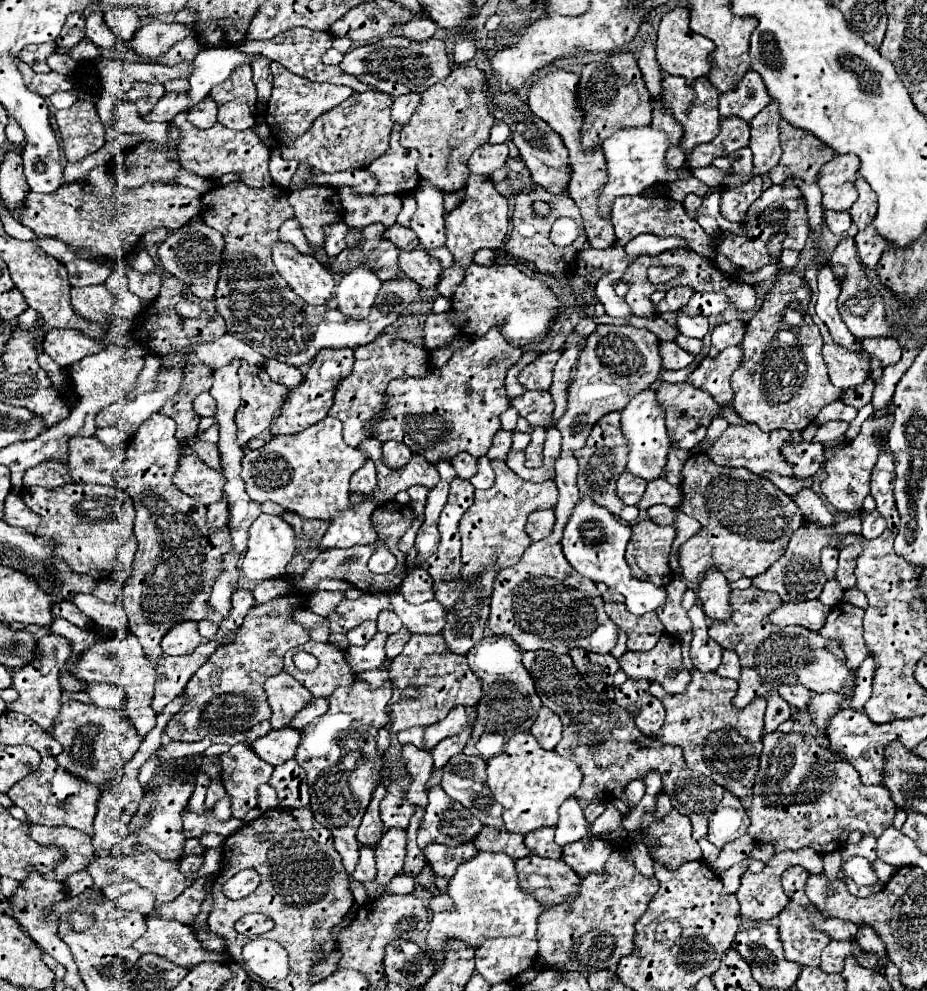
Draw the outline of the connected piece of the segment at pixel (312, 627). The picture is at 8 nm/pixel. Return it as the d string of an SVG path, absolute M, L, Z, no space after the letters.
M295 610L293 616L295 616L295 622L303 624L311 632L311 640L327 642L331 632L329 632L329 622L323 616L317 616L317 614L307 612L307 610Z

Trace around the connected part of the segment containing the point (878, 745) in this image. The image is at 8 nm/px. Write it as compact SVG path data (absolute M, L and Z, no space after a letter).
M851 708L839 710L827 724L827 738L831 742L829 750L839 754L843 760L851 762L853 768L859 772L861 782L871 784L883 784L885 774L885 746L893 740L899 740L907 750L911 750L911 718L893 720L887 724L875 724L867 718L865 712L855 712Z

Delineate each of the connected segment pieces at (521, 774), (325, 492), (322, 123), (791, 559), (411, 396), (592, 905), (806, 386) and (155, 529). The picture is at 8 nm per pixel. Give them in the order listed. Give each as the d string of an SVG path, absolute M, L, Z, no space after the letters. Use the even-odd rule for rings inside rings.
M531 732L511 736L505 752L487 762L487 786L495 790L495 800L504 808L505 828L515 834L555 826L559 806L579 788L581 780L583 774L571 760L543 750Z
M323 418L319 424L293 436L273 436L265 446L251 450L243 456L241 478L247 494L255 502L277 502L289 512L305 518L327 520L329 532L323 536L321 548L351 548L355 544L375 546L369 558L369 570L375 574L389 574L395 568L395 556L377 544L377 532L371 526L371 514L377 508L376 502L351 504L349 502L349 478L357 468L363 466L363 452L345 444L341 436L341 422L337 418Z
M369 90L369 92L353 92L353 96L349 96L343 104L339 104L337 108L329 110L313 122L313 128L309 128L303 136L295 138L293 142L283 142L279 144L281 150L281 158L283 160L297 160L297 162L309 162L315 170L319 172L337 172L337 170L347 170L347 168L365 168L367 164L375 162L385 150L387 150L387 142L389 142L389 134L393 128L393 120L391 120L391 102L393 98L385 92L379 90Z
M855 514L855 516L835 516L835 522L829 530L825 530L819 522L803 522L791 536L789 544L787 544L787 552L773 562L773 566L755 576L753 578L753 586L765 592L777 592L781 596L783 602L805 602L805 600L813 600L819 598L823 584L827 582L827 576L821 570L821 562L819 562L819 554L825 546L831 548L839 548L837 544L841 542L843 532L845 534L861 534L861 522L863 522L863 514Z
M495 328L487 336L455 350L441 368L427 370L421 378L401 376L391 380L385 394L385 410L375 420L371 438L379 442L403 442L411 452L423 454L431 464L437 464L439 458L453 458L459 452L475 458L485 456L501 426L499 416L509 408L509 396L505 392L507 370L517 364L521 354Z
M629 838L615 842L615 854L607 860L603 874L591 872L581 884L579 898L543 912L539 918L537 942L539 956L547 968L561 964L567 970L591 974L605 968L613 970L625 954L631 954L635 922L645 914L647 904L659 890L659 880L655 876L647 878L637 872L631 846L633 840Z
M795 272L777 276L767 292L763 306L747 324L747 332L741 344L743 360L731 376L735 390L735 410L747 422L757 424L763 432L787 428L805 430L821 412L823 406L839 400L841 390L835 388L827 376L827 366L821 356L823 340L819 328L813 324L807 308L811 300L811 288L805 278ZM785 310L801 314L801 326L785 324Z
M151 414L139 432L133 436L133 442L127 448L127 460L117 468L115 482L119 488L123 488L135 504L137 518L135 518L135 536L139 542L133 576L127 580L123 588L123 608L129 618L129 630L139 638L145 656L151 662L157 662L163 652L159 648L159 640L167 634L171 626L183 620L203 620L213 610L209 606L209 594L217 580L217 576L223 572L223 556L231 550L231 536L227 528L219 532L209 532L205 524L207 508L201 506L197 500L191 500L191 496L183 494L179 488L173 486L171 476L177 468L179 458L179 440L175 438L175 420L163 414Z

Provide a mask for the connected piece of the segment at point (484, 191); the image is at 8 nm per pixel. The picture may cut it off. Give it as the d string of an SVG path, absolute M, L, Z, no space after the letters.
M471 174L467 188L465 188L465 198L463 202L445 216L445 230L447 230L447 248L455 256L457 266L449 268L443 272L441 282L437 284L437 292L445 298L451 298L455 294L455 288L461 284L465 268L473 262L473 254L481 248L491 248L497 250L505 236L507 236L507 226L509 226L509 208L507 200L493 188L493 182L489 182L489 176L477 176Z

